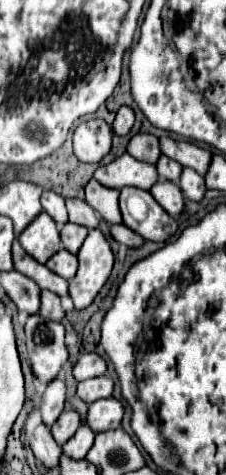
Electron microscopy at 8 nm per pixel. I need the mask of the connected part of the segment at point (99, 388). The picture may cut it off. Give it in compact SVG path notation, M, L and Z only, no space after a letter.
M93 377L87 381L81 381L77 385L77 395L85 401L85 403L93 403L97 399L105 399L111 397L113 391L113 379L109 377Z

